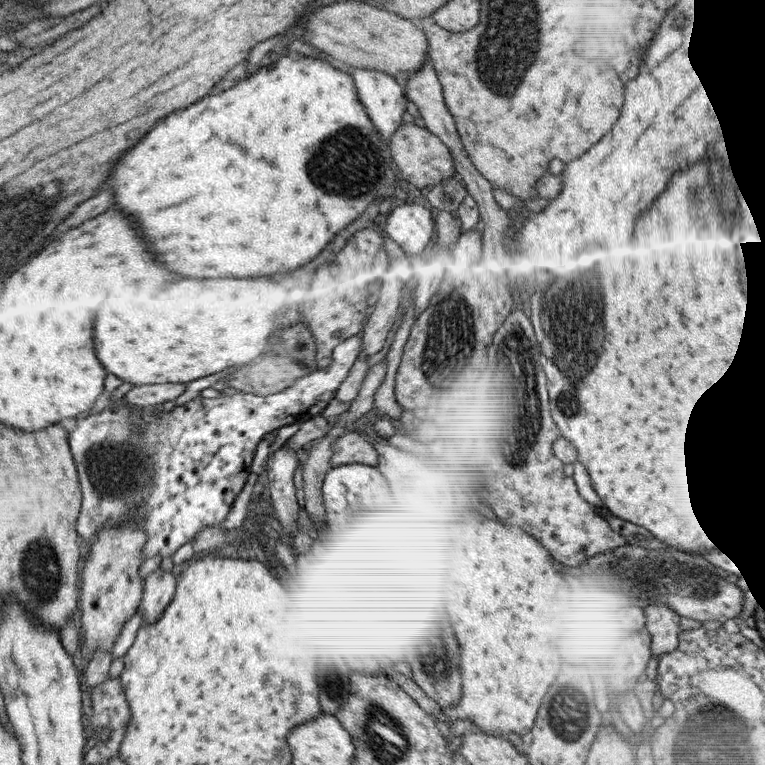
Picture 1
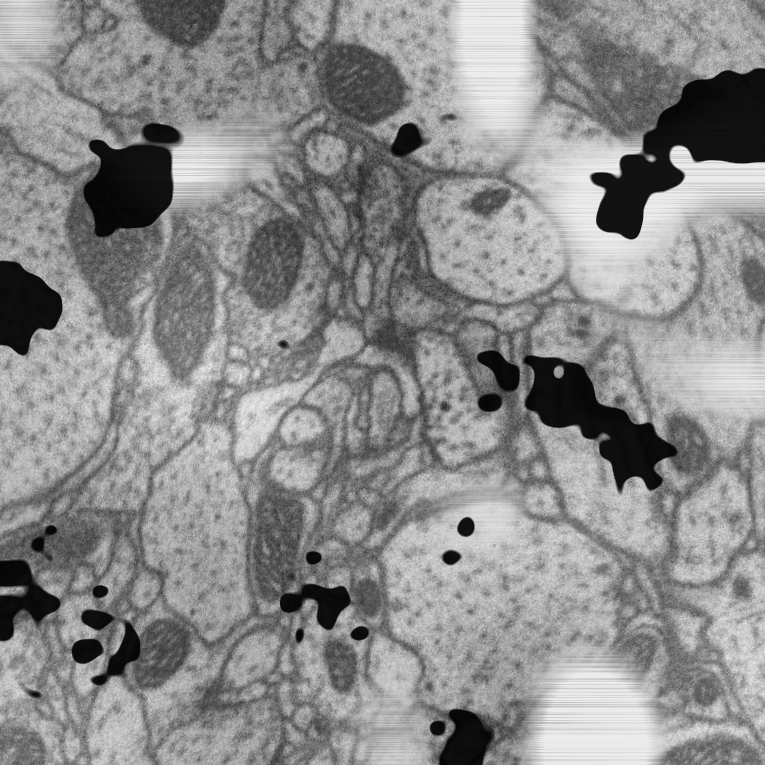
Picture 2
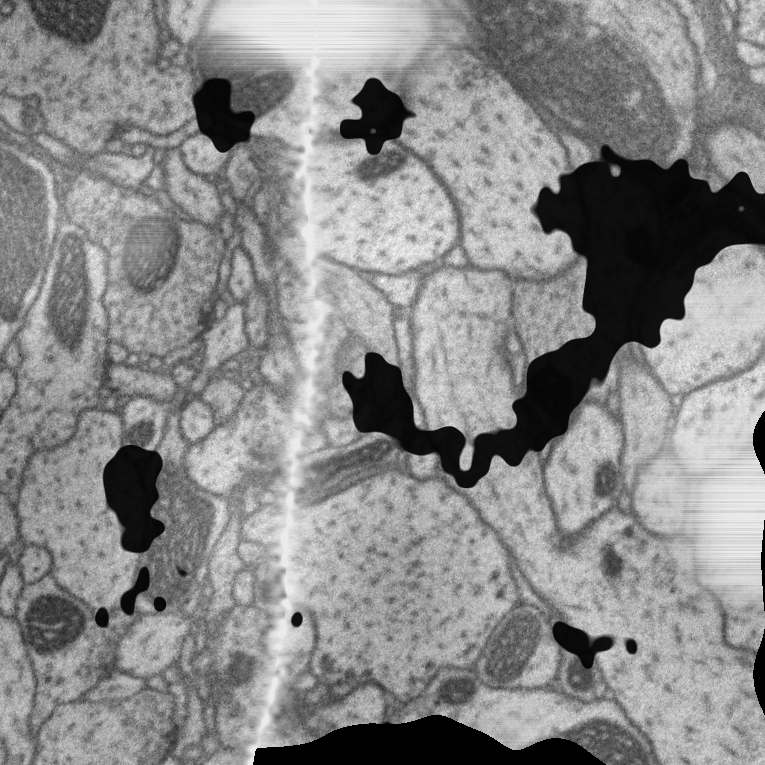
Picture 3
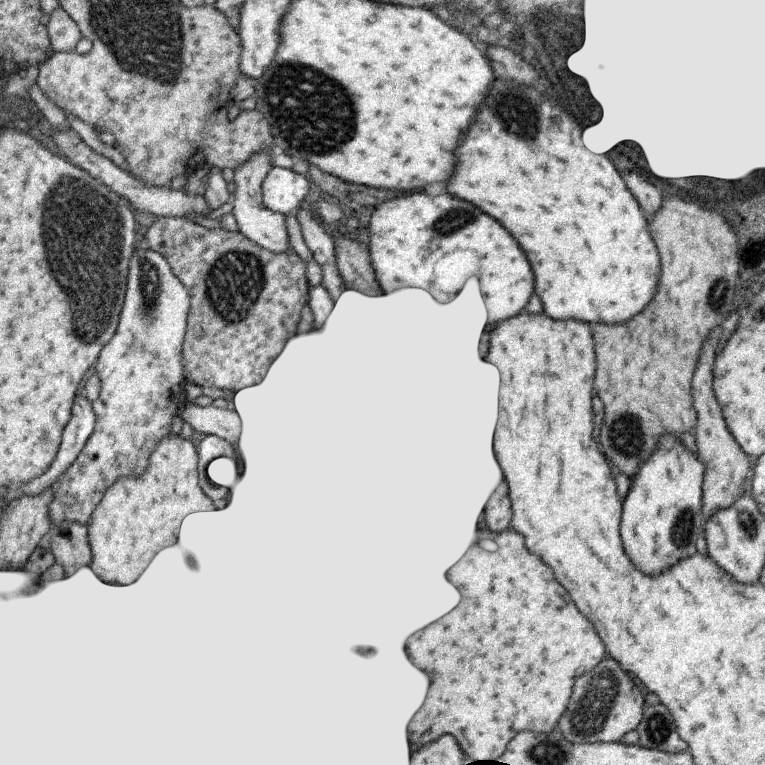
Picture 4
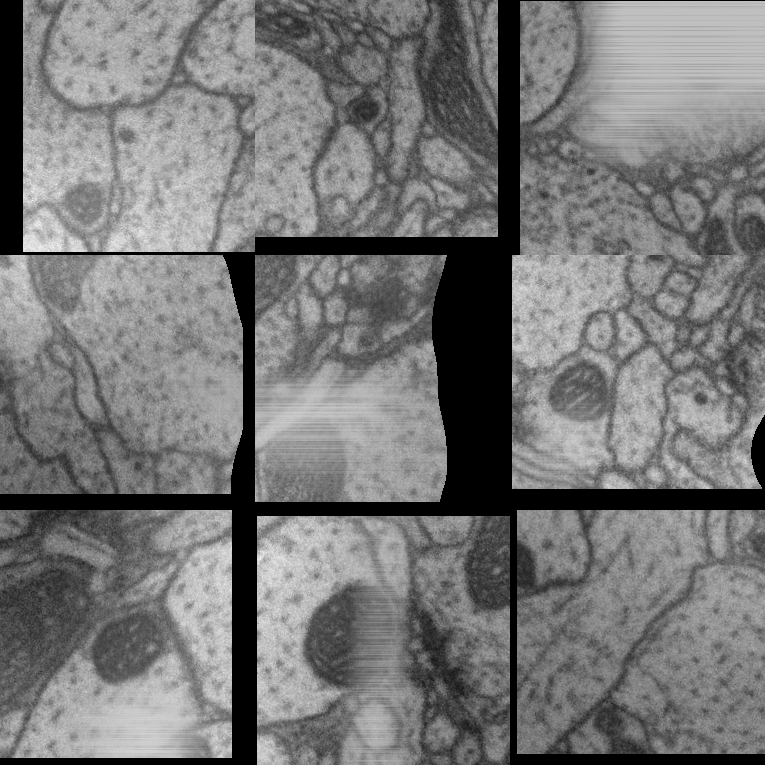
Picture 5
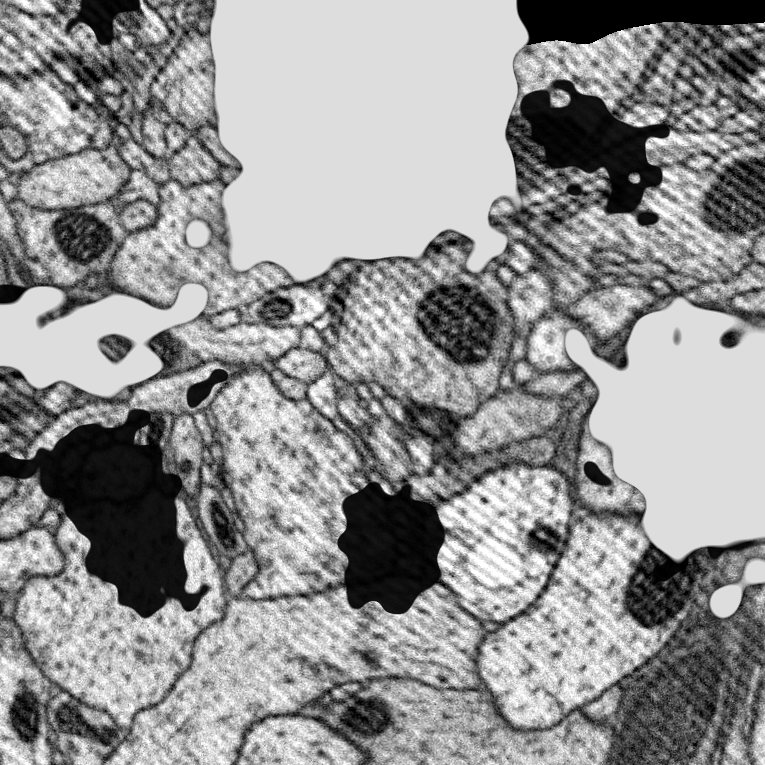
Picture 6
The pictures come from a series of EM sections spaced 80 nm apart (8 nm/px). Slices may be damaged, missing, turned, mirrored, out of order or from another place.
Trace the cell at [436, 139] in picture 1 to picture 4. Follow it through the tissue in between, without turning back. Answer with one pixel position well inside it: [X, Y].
[159, 76]

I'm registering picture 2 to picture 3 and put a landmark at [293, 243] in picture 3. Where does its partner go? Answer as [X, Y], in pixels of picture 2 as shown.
[401, 250]

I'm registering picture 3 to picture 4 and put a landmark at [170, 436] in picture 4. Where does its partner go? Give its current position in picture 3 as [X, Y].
[90, 398]

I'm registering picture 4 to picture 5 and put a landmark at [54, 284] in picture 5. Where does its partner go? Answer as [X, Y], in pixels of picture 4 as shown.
[100, 309]

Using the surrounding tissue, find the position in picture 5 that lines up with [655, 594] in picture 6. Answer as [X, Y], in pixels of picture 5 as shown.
[125, 643]

